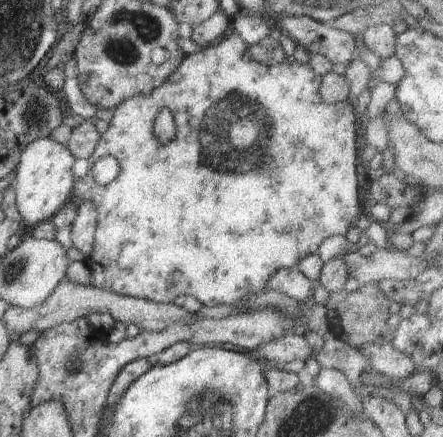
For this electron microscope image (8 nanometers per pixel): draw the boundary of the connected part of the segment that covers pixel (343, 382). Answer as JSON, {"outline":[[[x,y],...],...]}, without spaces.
{"outline":[[[321,367],[318,375],[314,377],[314,384],[318,385],[325,393],[333,396],[335,400],[342,401],[349,413],[364,413],[362,398],[355,394],[353,386],[340,371]]]}

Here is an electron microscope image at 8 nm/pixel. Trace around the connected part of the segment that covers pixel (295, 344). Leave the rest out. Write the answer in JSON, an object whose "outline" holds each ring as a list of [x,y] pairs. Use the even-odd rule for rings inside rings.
{"outline":[[[301,333],[286,334],[277,341],[264,343],[256,348],[257,353],[263,356],[262,361],[286,363],[292,360],[305,362],[312,357],[312,347]]]}

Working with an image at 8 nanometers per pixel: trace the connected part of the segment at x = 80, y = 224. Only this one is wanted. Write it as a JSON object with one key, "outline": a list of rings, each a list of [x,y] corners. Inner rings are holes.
{"outline":[[[82,201],[78,204],[77,215],[71,228],[72,246],[86,258],[91,251],[97,225],[97,212],[92,203]]]}

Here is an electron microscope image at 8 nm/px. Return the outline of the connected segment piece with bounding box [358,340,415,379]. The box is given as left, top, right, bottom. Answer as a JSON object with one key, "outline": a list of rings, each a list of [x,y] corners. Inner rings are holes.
{"outline":[[[377,340],[358,351],[372,360],[371,370],[386,377],[408,378],[415,372],[415,364],[410,356],[396,350],[388,340],[384,340],[383,344],[379,344]]]}

